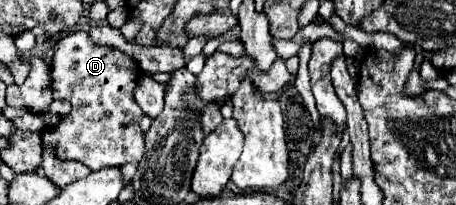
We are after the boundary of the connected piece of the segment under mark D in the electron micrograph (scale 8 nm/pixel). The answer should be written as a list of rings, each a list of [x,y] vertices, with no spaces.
[[[73,30],[55,44],[51,62],[51,90],[55,100],[69,100],[73,110],[61,122],[43,132],[43,142],[59,142],[59,158],[77,160],[91,170],[107,166],[121,168],[127,162],[143,158],[145,142],[139,128],[145,116],[133,100],[133,88],[139,80],[139,64],[111,46],[99,46],[89,40],[87,30]]]

